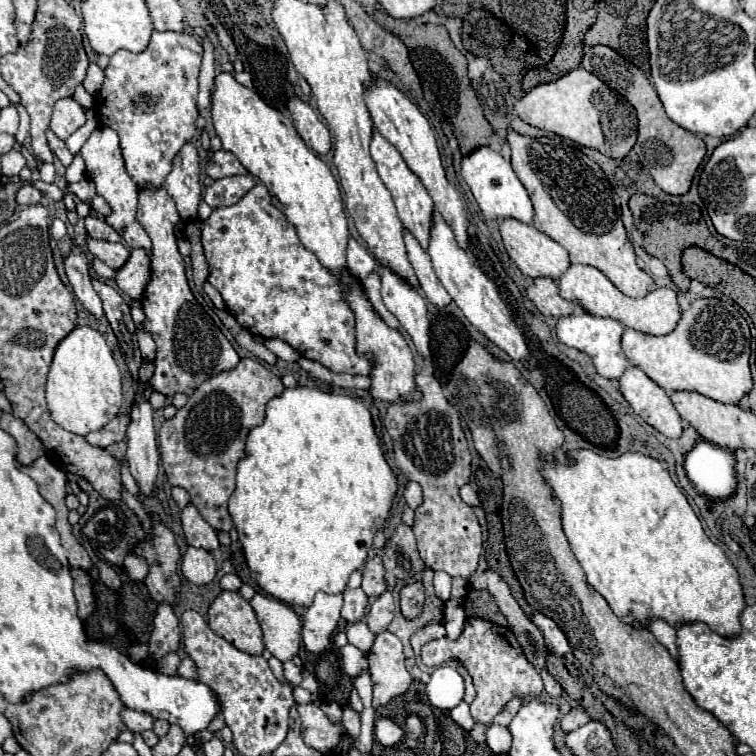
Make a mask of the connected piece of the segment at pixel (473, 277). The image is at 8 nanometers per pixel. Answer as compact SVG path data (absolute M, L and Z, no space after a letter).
M433 212L433 228L431 228L431 242L429 242L429 256L435 268L437 278L441 280L443 288L449 292L453 302L463 310L465 318L487 338L491 340L497 348L507 352L513 362L527 362L529 360L529 350L525 344L525 338L521 330L515 326L511 320L511 312L507 304L501 300L495 284L469 260L467 252L461 250L455 242L453 230L445 224L439 212Z

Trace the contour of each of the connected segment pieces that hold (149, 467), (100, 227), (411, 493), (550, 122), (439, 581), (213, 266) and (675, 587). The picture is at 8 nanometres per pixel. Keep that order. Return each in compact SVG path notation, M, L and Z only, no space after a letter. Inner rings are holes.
M143 400L131 408L131 424L127 430L127 462L141 494L149 498L155 496L159 450L153 428L153 408Z
M87 216L85 218L85 228L87 228L87 234L93 238L93 240L109 240L109 242L119 242L119 234L103 220L103 218L97 218L97 216Z
M409 482L405 486L405 500L407 500L407 506L411 510L417 510L423 504L423 492L421 492L421 486L417 482Z
M575 68L555 82L531 88L521 100L515 102L515 112L521 120L547 132L555 132L577 144L599 150L611 158L625 158L637 140L635 108L625 102L615 90L603 84L585 68ZM631 116L631 136L629 136Z
M435 572L433 584L435 584L437 598L441 598L443 602L447 602L449 600L449 594L451 594L451 576L445 574L445 572Z
M255 184L237 204L227 208L215 208L203 222L201 234L205 258L209 262L209 284L219 290L227 310L235 320L251 334L263 338L279 338L291 344L301 356L321 362L331 372L369 374L369 358L355 352L355 316L341 298L339 280L329 274L313 252L309 252L297 238L295 228L287 222L281 210L271 204L271 196L265 184Z
M575 450L569 452L569 456L577 462L545 462L543 476L563 504L563 530L575 558L587 574L587 582L607 600L615 616L627 624L639 624L643 628L649 626L653 616L669 620L673 628L689 622L703 622L719 636L737 636L741 632L739 616L745 608L739 574L721 546L707 538L699 518L683 492L673 484L663 462L643 454L603 458L591 450Z

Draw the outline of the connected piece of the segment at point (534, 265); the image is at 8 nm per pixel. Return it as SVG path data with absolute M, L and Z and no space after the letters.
M505 218L499 222L499 232L505 244L505 250L509 254L509 258L517 264L517 268L529 276L529 278L539 278L539 276L549 276L553 280L557 280L567 268L569 268L569 254L567 250L557 244L555 240L551 240L547 234L539 232L535 226L531 224L523 224L515 218Z

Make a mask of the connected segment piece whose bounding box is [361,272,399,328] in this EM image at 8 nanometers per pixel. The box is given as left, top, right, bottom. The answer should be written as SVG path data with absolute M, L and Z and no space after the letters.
M371 272L367 278L361 280L361 286L363 286L367 298L371 300L373 308L379 312L379 316L381 316L391 328L399 328L399 322L395 320L395 316L391 316L391 314L387 312L387 308L383 306L383 302L381 302L381 294L379 294L379 290L381 290L381 280L379 280L379 274L377 274L377 272Z

